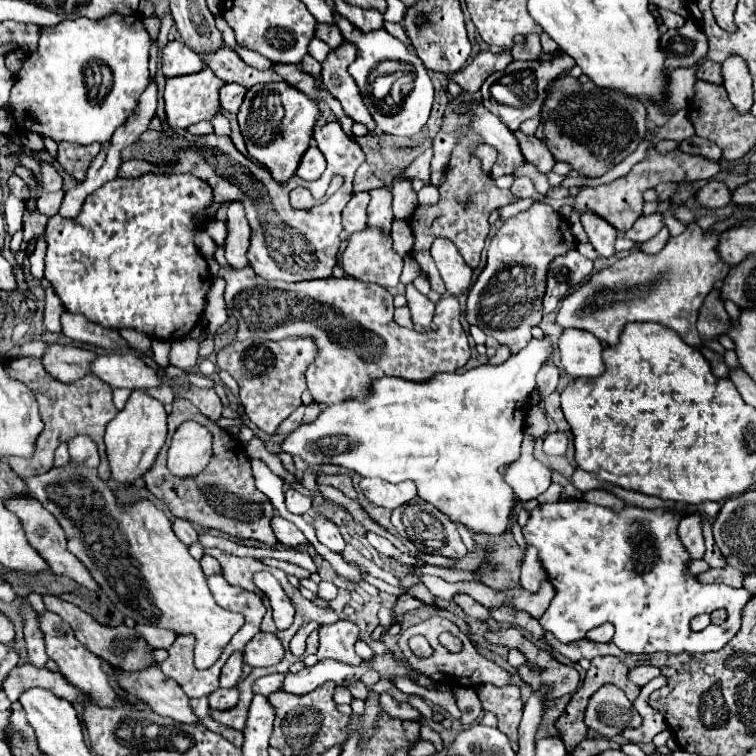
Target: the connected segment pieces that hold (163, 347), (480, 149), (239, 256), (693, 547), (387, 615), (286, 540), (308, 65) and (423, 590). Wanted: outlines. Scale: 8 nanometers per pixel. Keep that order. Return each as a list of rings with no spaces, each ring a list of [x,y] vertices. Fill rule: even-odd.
[[[152,341],[152,349],[158,349],[158,365],[166,367],[166,365],[168,365],[170,341]]]
[[[483,144],[474,149],[474,154],[482,161],[482,169],[486,173],[490,173],[492,165],[496,163],[496,155],[498,155],[496,149],[492,149],[488,144]]]
[[[230,203],[228,207],[228,237],[226,237],[226,261],[234,269],[242,269],[248,265],[246,251],[250,247],[250,225],[244,217],[244,209],[240,205]]]
[[[688,515],[680,519],[678,525],[678,537],[686,551],[690,553],[690,559],[702,559],[704,555],[704,539],[702,539],[702,523],[698,515]]]
[[[381,607],[381,609],[378,612],[378,617],[380,620],[380,625],[383,626],[383,632],[382,632],[382,636],[380,640],[382,643],[384,643],[383,636],[388,633],[389,629],[391,628],[393,624],[391,609]]]
[[[276,515],[276,517],[272,519],[272,529],[274,529],[278,541],[280,541],[282,545],[286,545],[286,547],[304,549],[304,551],[308,551],[308,547],[312,547],[312,543],[304,537],[304,533],[302,533],[296,525],[292,525],[290,521],[282,519],[280,515]]]
[[[304,55],[304,59],[300,61],[300,69],[310,73],[310,75],[314,75],[314,77],[320,75],[320,63],[312,55]]]
[[[418,581],[416,585],[412,585],[412,587],[408,587],[408,589],[404,589],[408,595],[414,595],[414,597],[418,597],[418,599],[424,599],[428,605],[432,605],[432,603],[436,603],[436,597],[430,593],[430,589],[422,583],[422,581]]]

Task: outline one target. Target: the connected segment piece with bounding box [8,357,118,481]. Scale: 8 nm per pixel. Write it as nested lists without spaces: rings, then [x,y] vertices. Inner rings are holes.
[[[24,357],[18,359],[18,363],[14,361],[14,369],[8,361],[8,375],[16,381],[22,381],[36,397],[38,405],[40,405],[40,415],[44,421],[44,429],[36,439],[34,445],[34,453],[32,457],[8,457],[8,465],[14,473],[18,473],[20,477],[32,477],[32,475],[42,475],[46,471],[52,469],[52,455],[56,451],[56,447],[64,441],[70,441],[76,435],[88,435],[92,437],[92,441],[98,445],[100,449],[100,467],[98,467],[98,475],[102,481],[110,479],[110,469],[106,463],[106,453],[104,453],[104,429],[106,423],[110,423],[118,409],[112,403],[112,387],[108,383],[104,383],[102,379],[88,375],[80,381],[74,383],[60,383],[54,377],[50,377],[50,381],[44,381],[46,369],[42,365],[42,359],[32,359],[32,357]],[[24,377],[42,377],[42,379],[26,379]]]

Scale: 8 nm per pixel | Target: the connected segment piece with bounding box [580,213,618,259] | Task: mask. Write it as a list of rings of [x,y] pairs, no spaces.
[[[584,213],[580,217],[582,227],[588,235],[590,245],[594,247],[594,251],[598,253],[598,257],[608,259],[614,255],[614,241],[616,241],[616,229],[612,229],[612,225],[608,225],[602,217],[594,217],[594,213]]]

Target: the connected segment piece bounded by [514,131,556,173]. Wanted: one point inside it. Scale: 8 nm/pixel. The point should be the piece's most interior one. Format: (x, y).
(534, 150)

